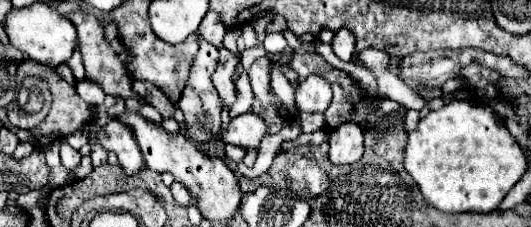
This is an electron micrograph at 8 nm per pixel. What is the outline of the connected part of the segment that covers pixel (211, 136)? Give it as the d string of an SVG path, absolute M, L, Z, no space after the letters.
M199 38L199 52L191 66L191 76L177 102L177 106L181 108L181 112L185 116L185 132L197 144L209 144L209 142L217 140L217 134L221 130L221 100L219 100L215 86L211 84L211 74L217 68L217 58L219 58L219 50L211 42Z

